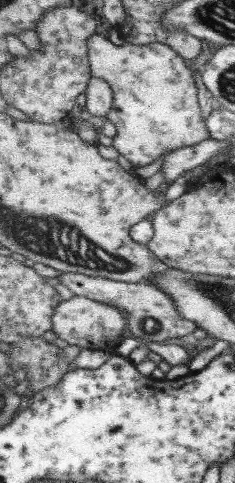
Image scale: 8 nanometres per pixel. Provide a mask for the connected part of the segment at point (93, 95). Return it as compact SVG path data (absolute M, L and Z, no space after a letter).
M92 76L87 86L87 105L85 115L94 121L108 119L114 106L114 93L105 78Z

